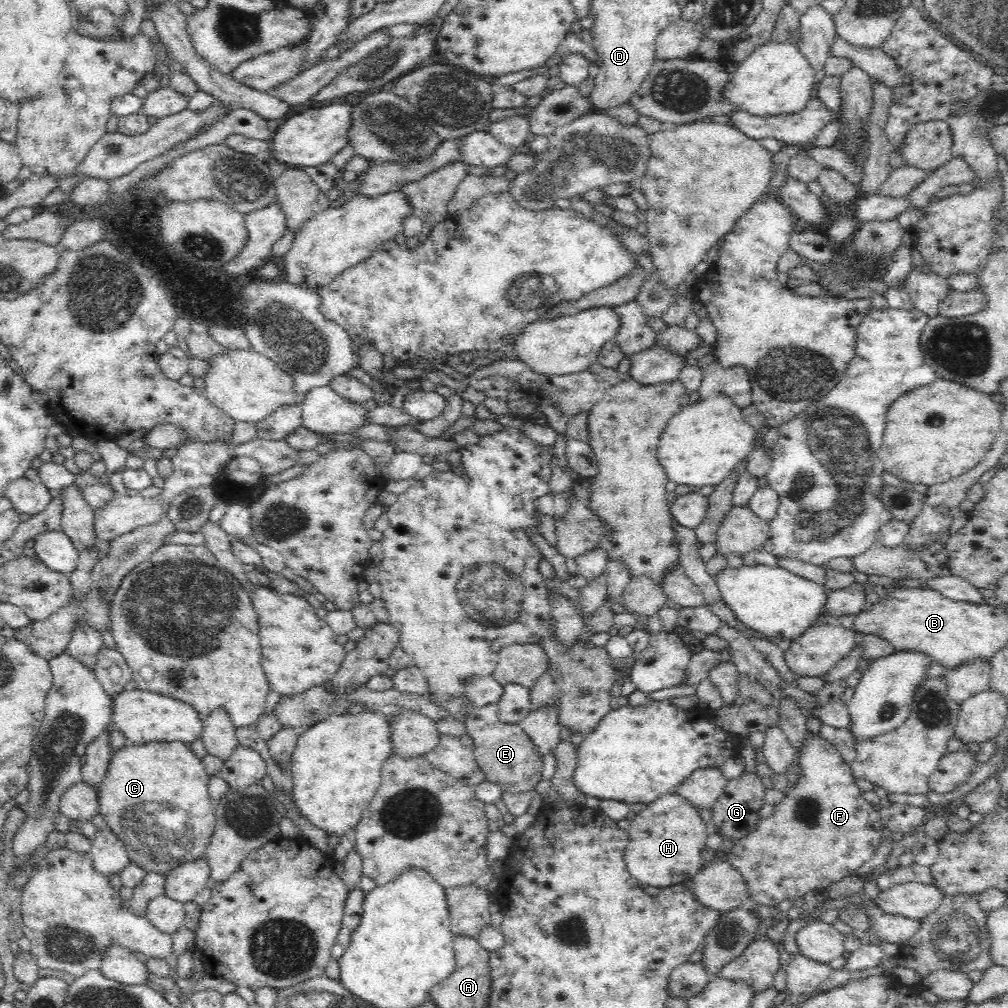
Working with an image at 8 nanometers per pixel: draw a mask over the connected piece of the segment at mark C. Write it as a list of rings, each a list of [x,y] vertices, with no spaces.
[[[152,741],[128,744],[115,751],[110,759],[107,775],[97,786],[99,813],[116,838],[123,841],[128,862],[144,868],[146,873],[166,875],[176,867],[198,860],[205,852],[215,831],[215,807],[208,793],[208,780],[202,759],[194,755],[187,743]]]

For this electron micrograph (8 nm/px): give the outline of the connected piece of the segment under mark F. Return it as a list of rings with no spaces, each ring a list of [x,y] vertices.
[[[808,732],[794,763],[801,770],[797,781],[782,792],[783,799],[774,805],[772,814],[761,818],[752,832],[738,839],[724,858],[740,871],[748,885],[749,902],[753,904],[777,907],[784,900],[792,901],[808,892],[822,891],[848,876],[857,875],[856,870],[874,856],[884,836],[879,809],[862,797],[863,793],[854,783],[852,769],[832,743],[817,733]]]

